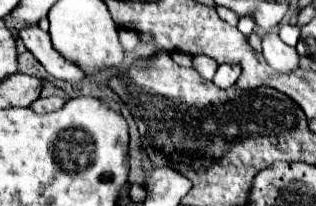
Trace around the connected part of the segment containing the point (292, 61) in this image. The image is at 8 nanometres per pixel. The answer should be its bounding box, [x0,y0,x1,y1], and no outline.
[262,33,298,73]

